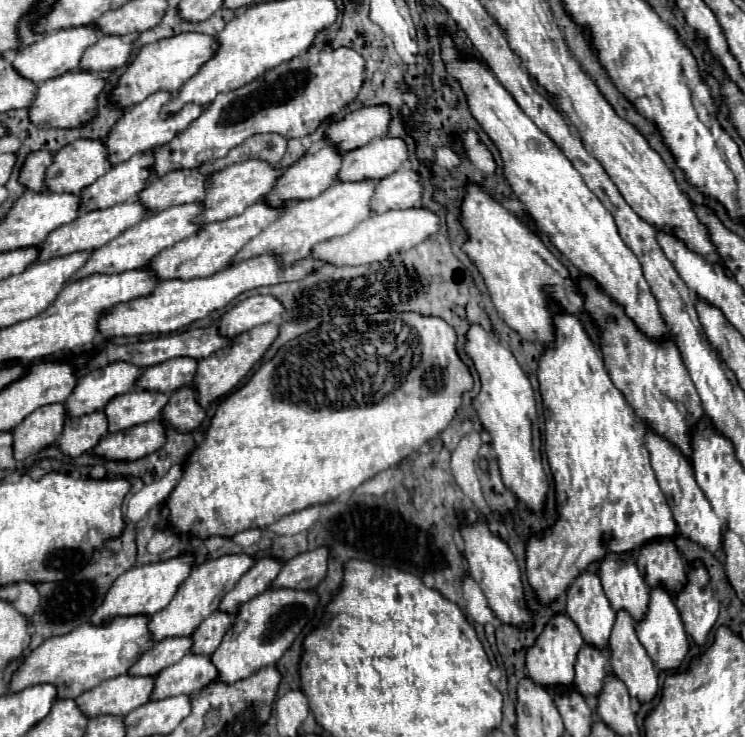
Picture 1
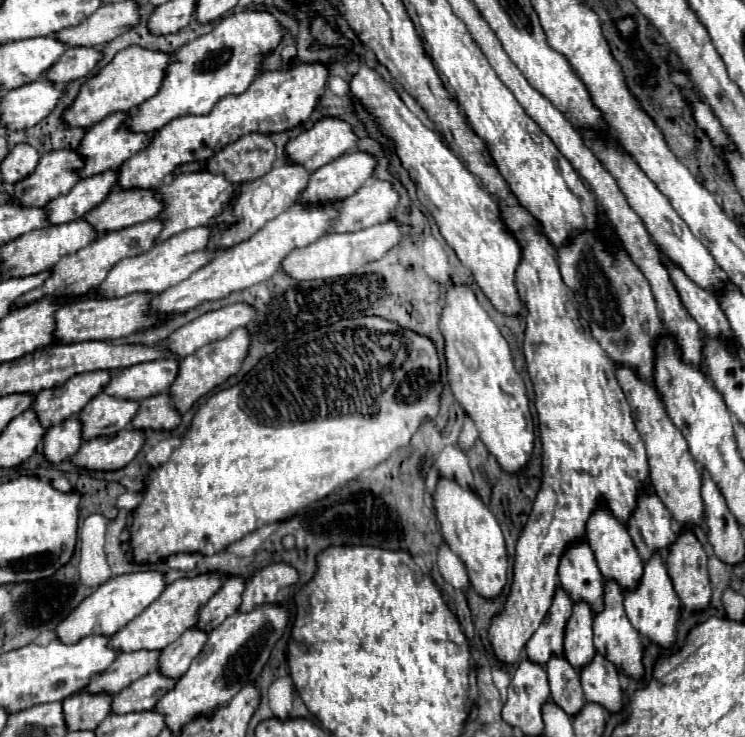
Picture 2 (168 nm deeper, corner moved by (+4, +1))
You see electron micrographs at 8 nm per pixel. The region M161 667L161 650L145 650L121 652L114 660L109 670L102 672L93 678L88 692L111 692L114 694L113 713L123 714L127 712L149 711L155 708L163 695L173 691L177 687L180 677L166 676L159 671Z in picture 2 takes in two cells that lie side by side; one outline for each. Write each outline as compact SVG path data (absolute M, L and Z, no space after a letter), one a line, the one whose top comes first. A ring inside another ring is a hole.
M161 650L121 652L113 666L93 678L86 689L88 692L105 691L116 695L144 675L158 671L160 667Z
M159 670L144 675L114 695L113 713L149 711L163 695L173 691L179 681L180 677L166 676Z

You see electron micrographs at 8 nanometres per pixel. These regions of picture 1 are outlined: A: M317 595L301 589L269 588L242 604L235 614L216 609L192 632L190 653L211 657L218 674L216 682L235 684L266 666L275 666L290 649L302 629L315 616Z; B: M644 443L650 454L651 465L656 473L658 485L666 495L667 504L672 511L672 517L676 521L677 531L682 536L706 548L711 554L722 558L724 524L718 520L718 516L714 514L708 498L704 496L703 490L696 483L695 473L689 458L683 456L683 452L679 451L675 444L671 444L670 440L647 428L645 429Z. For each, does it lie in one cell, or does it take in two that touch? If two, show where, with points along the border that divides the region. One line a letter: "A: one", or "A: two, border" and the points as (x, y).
A: two, border (235, 614), (233, 621), (211, 656)
B: one

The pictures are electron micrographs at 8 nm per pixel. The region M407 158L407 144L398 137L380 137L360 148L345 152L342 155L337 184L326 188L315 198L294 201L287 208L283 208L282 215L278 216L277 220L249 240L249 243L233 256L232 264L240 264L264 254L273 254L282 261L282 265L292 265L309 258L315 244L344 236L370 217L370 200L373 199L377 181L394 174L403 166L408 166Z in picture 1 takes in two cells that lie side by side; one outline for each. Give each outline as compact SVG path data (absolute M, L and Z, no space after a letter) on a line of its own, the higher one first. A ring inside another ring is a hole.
M380 137L342 155L338 181L382 180L408 166L407 144L398 137Z
M374 180L338 181L315 198L290 203L287 208L283 208L282 215L278 216L277 220L249 240L249 243L233 256L232 264L240 264L264 254L273 254L282 261L282 265L292 265L309 258L315 244L344 236L370 217L370 200L373 199L376 185L377 181Z

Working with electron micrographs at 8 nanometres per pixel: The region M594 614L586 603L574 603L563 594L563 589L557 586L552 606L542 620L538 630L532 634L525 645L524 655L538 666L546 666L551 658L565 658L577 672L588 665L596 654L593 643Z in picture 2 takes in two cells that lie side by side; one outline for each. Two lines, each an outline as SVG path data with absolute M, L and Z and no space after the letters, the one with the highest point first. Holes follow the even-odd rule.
M557 586L557 594L546 618L525 645L524 655L532 663L546 666L551 658L564 658L566 625L573 615L573 605L574 602Z
M574 603L573 615L566 625L564 658L577 672L596 654L593 643L594 614L586 603Z

